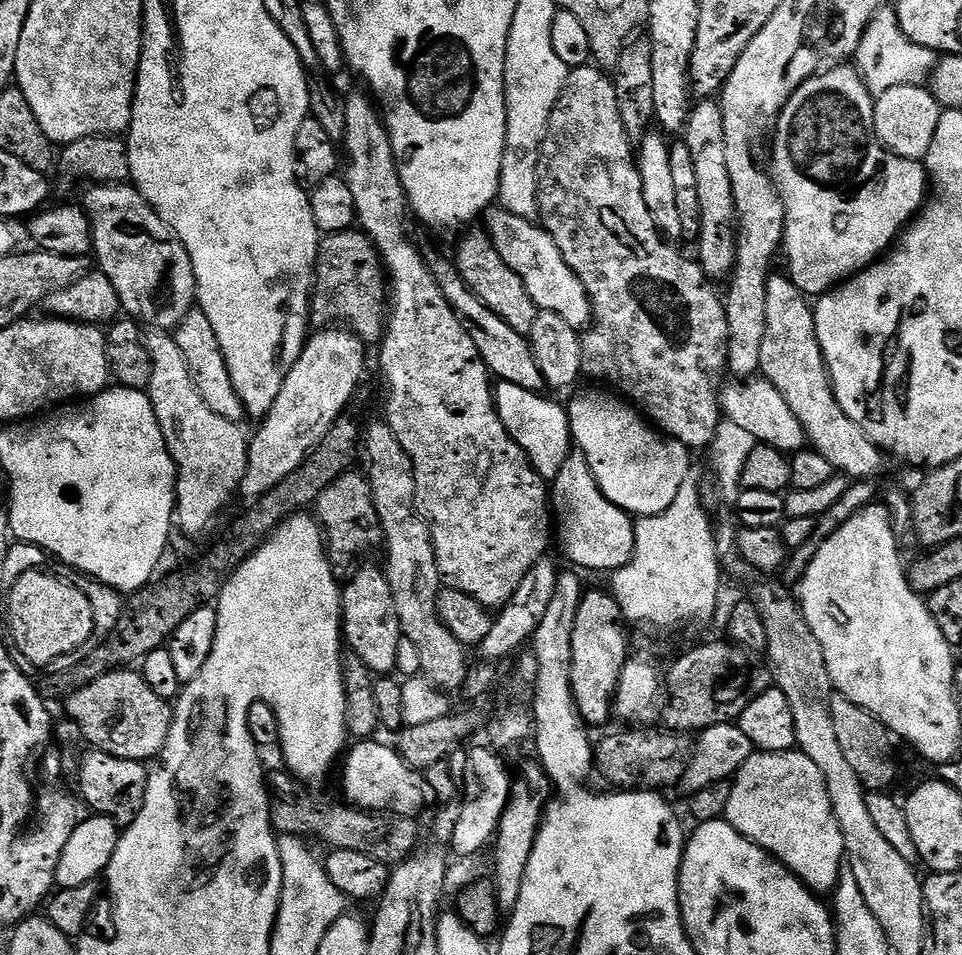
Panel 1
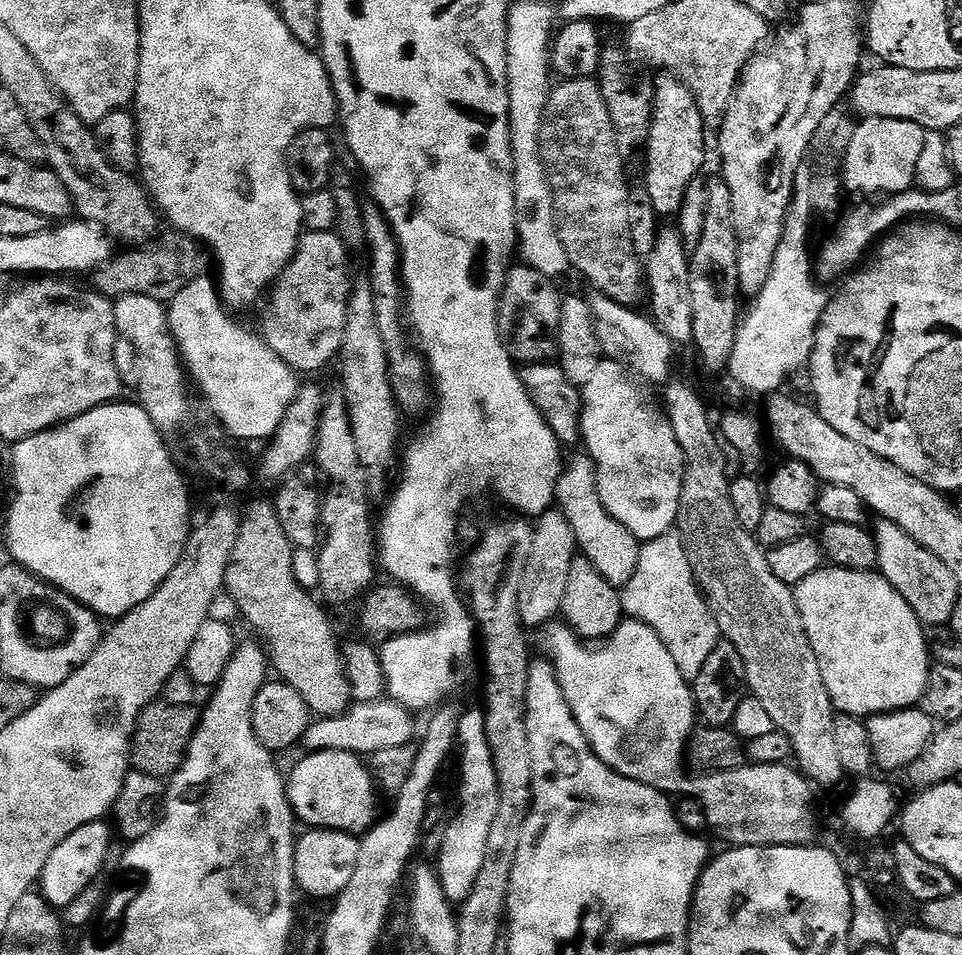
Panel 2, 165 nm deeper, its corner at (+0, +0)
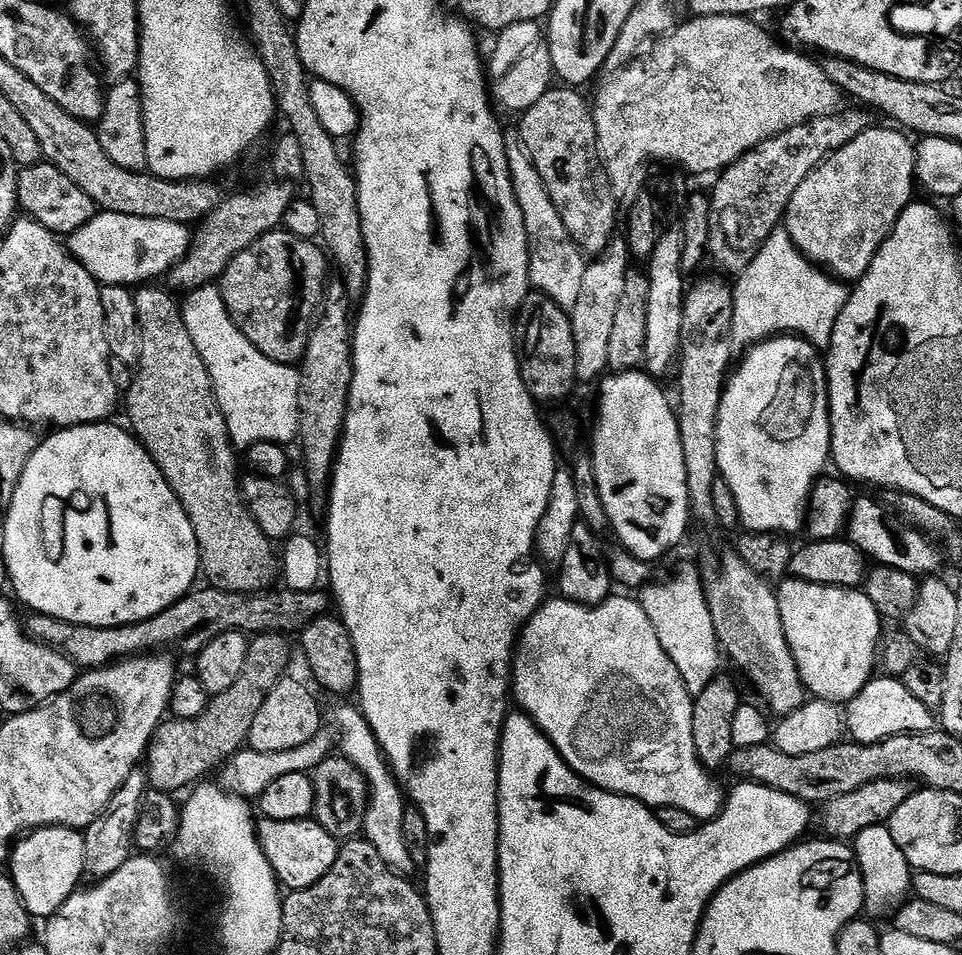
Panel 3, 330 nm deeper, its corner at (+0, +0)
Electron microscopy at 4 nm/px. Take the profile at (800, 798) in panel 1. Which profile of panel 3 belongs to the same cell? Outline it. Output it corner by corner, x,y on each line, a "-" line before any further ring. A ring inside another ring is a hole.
613,594
601,604
589,606
575,604
563,598
549,599
540,605
536,613
529,618
524,631
518,637
514,649
514,667
512,669
511,687
514,689
514,700
534,723
550,738
550,742
560,752
560,757
578,773
593,784
595,788
604,788
608,792
617,792
619,796
629,796
655,810
666,806
678,806
678,810
686,810
686,814
694,814
697,822
707,822
720,815
726,799
725,789
720,789
712,781
713,773
705,768
694,750
694,730
692,729
692,697
686,690
686,682
682,682
682,674
678,674
678,666
670,662
670,654
662,650
662,642
658,642
658,634
654,634
654,626
650,626
650,618
646,618
646,610
642,610
639,599
627,600
624,596

